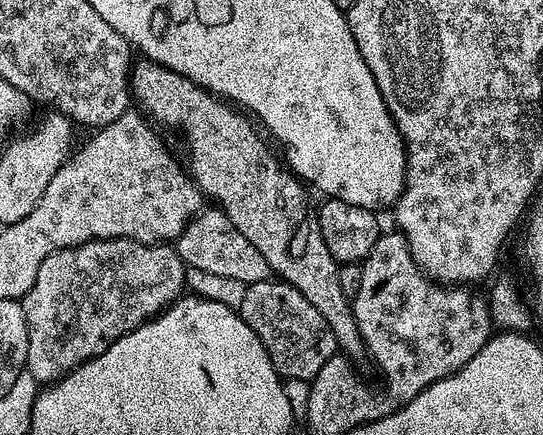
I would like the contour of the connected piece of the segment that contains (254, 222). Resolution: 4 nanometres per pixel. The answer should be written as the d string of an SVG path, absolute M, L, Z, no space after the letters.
M146 59L136 60L131 66L131 96L137 105L139 101L138 108L152 122L183 132L183 145L187 148L185 168L191 180L202 191L204 198L211 200L212 197L215 200L212 202L222 209L223 214L237 227L237 231L241 231L241 235L245 235L245 239L249 239L249 243L253 243L253 247L257 247L257 251L265 255L265 263L269 263L272 274L301 291L301 295L305 295L305 299L309 299L309 303L313 303L313 307L321 311L321 319L325 319L325 323L329 323L333 331L338 352L355 363L359 363L362 357L366 358L367 343L357 327L355 310L352 302L341 291L340 262L329 255L329 247L325 247L325 239L321 239L316 210L313 205L311 209L307 202L308 190L304 182L280 158L280 162L275 158L274 151L263 142L264 134L251 126L252 118L224 98L201 88L185 75L169 71L169 67Z

